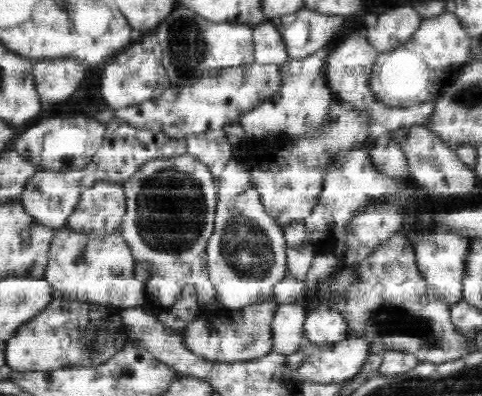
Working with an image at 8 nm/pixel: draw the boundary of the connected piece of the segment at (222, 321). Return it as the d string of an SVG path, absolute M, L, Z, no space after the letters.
M267 300L243 309L223 310L221 315L215 316L213 320L189 320L183 328L184 343L193 354L200 355L205 360L231 363L259 360L272 352L271 322L278 309L279 304Z

